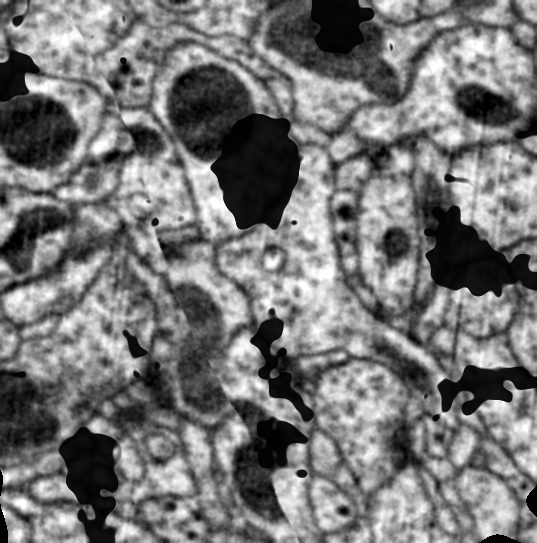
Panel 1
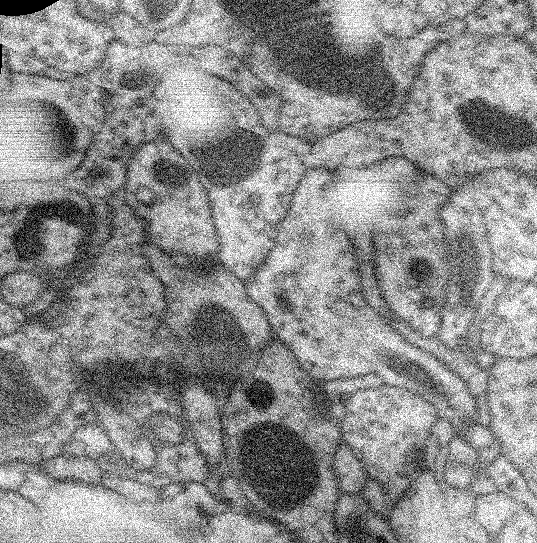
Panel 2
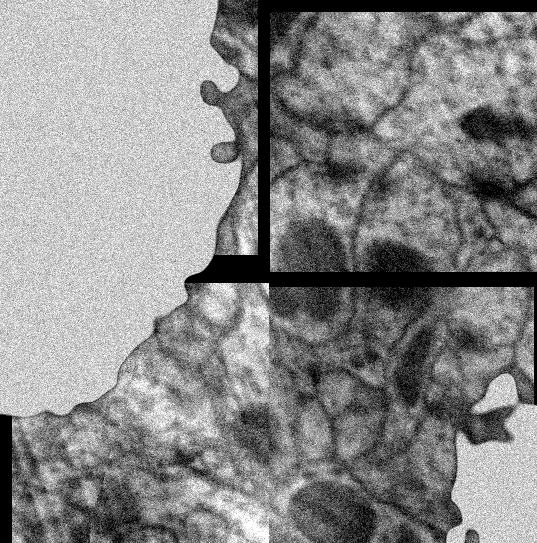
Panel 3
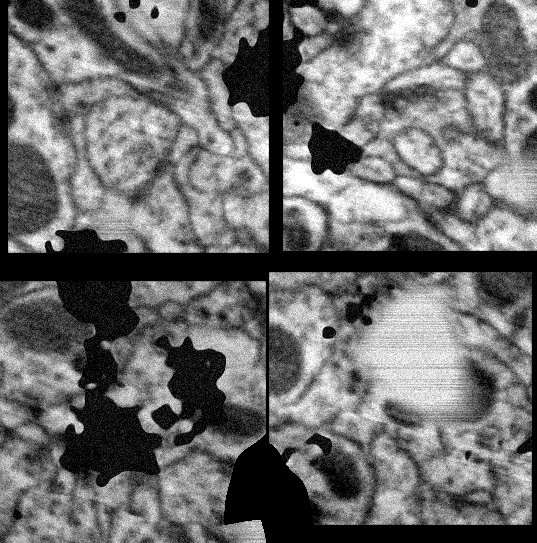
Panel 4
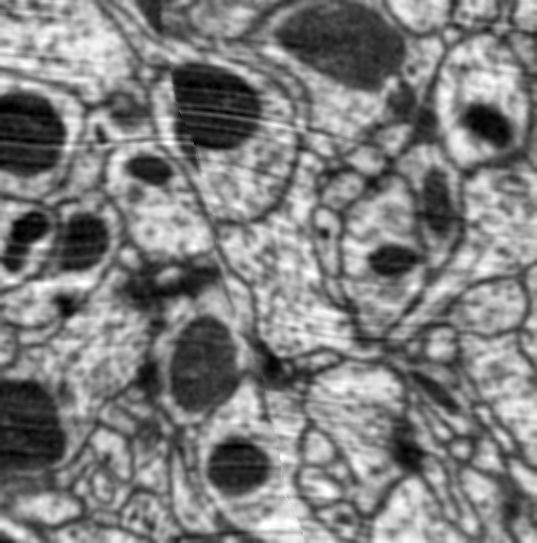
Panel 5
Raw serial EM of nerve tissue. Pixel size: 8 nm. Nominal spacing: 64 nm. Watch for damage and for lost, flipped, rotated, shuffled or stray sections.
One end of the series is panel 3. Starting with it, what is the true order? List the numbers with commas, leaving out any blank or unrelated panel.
3, 4, 2, 1, 5

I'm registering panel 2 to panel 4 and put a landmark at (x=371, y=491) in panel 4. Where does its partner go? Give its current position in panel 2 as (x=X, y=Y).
(x=102, y=237)

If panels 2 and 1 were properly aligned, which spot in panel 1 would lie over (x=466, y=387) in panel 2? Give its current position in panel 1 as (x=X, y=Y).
(x=435, y=365)

